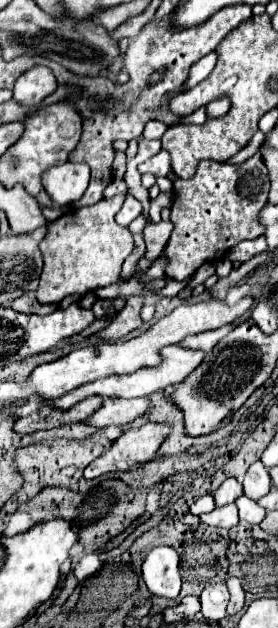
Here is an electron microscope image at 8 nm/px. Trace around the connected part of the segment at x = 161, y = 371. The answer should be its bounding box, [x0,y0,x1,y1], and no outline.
[53,344,205,410]

